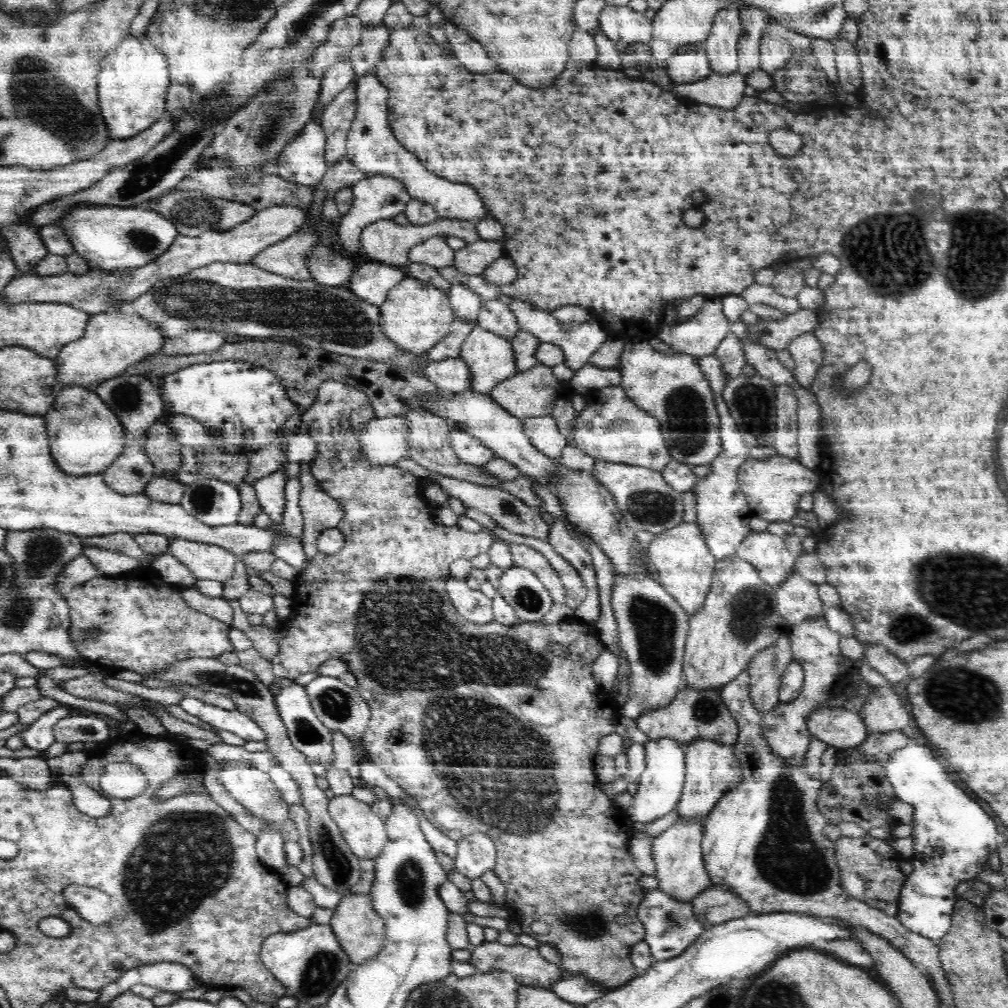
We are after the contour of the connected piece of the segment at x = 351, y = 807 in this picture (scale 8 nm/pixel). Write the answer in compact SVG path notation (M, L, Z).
M351 794L335 795L329 800L328 811L359 859L375 859L384 850L388 842L385 822L372 812L369 804Z

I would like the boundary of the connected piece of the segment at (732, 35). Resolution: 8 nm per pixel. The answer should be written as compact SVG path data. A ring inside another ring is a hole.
M734 4L722 6L714 16L711 33L701 42L714 74L738 73L738 40L743 28L740 11Z

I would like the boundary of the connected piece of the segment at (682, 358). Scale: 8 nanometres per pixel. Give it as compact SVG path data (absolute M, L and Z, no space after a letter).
M632 341L625 343L616 367L621 372L621 387L624 389L626 396L630 397L643 411L658 419L672 459L694 468L708 465L722 452L722 435L720 435L720 415L717 411L717 401L708 379L698 365L697 357L680 352L668 355L654 351L654 347L650 346L648 341Z

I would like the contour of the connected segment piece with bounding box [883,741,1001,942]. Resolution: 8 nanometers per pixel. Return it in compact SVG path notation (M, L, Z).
M910 741L906 747L896 750L883 766L888 782L893 786L897 798L911 804L915 811L915 818L911 822L912 837L915 841L915 853L910 858L913 871L907 876L904 886L900 890L896 918L908 930L935 942L950 930L957 899L956 887L962 881L976 877L979 868L988 865L988 856L996 852L997 840L1001 831L1000 825L996 828L993 817L990 818L978 802L974 802L970 796L966 796L964 790L950 779L949 770L945 770L944 767L944 762L932 748L920 746L913 741Z

